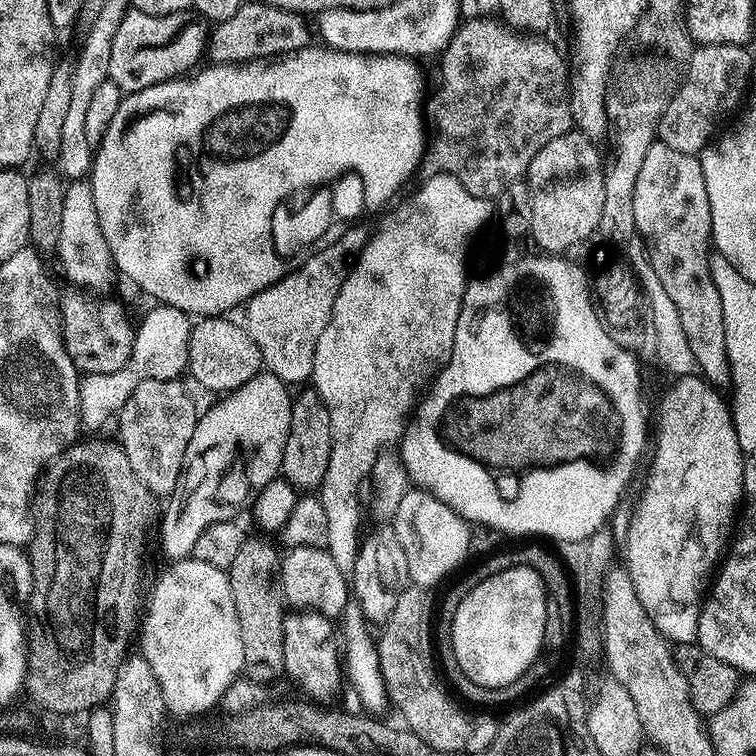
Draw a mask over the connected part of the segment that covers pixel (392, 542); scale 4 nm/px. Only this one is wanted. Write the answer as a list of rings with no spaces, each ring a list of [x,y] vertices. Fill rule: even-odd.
[[[384,522],[372,533],[365,535],[357,550],[357,562],[354,574],[350,579],[350,592],[360,601],[362,614],[372,626],[382,626],[394,614],[394,605],[409,587],[406,554],[402,551],[402,542],[398,542],[398,534],[391,523]]]

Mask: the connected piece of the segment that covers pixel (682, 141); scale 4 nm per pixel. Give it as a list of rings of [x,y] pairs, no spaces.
[[[702,44],[693,51],[688,71],[680,81],[680,89],[674,94],[670,106],[666,106],[656,127],[659,143],[691,156],[708,147],[717,135],[720,119],[748,88],[748,79],[752,76],[752,56],[748,50],[743,44]]]

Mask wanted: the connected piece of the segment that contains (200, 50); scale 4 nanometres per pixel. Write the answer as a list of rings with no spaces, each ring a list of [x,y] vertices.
[[[191,10],[169,16],[129,11],[126,23],[118,26],[116,41],[110,48],[108,79],[118,82],[127,94],[183,77],[201,63],[200,59],[205,59],[209,35],[209,25]]]

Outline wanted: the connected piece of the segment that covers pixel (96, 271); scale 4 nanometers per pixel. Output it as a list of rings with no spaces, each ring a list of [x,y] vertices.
[[[87,179],[73,180],[65,187],[62,202],[62,226],[58,233],[58,246],[54,256],[60,259],[60,268],[69,280],[69,285],[80,290],[91,290],[96,294],[108,294],[118,280],[118,269],[112,261],[110,246],[106,242],[106,234],[102,234],[102,226],[98,222],[98,210],[94,210],[94,190]]]

